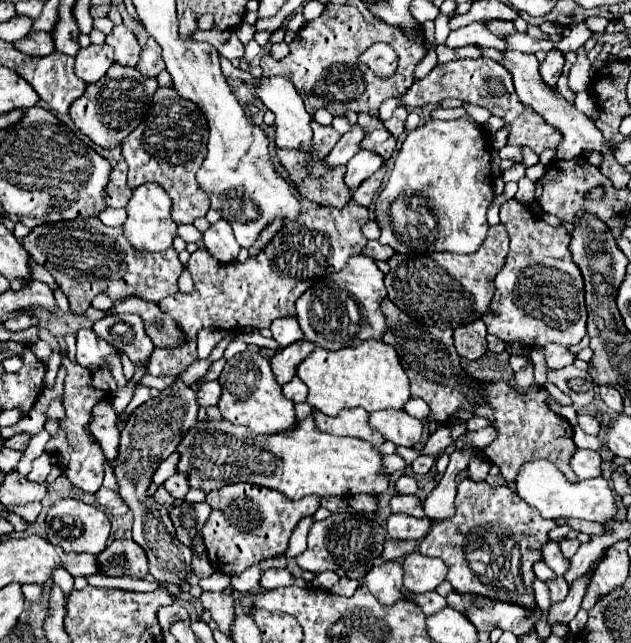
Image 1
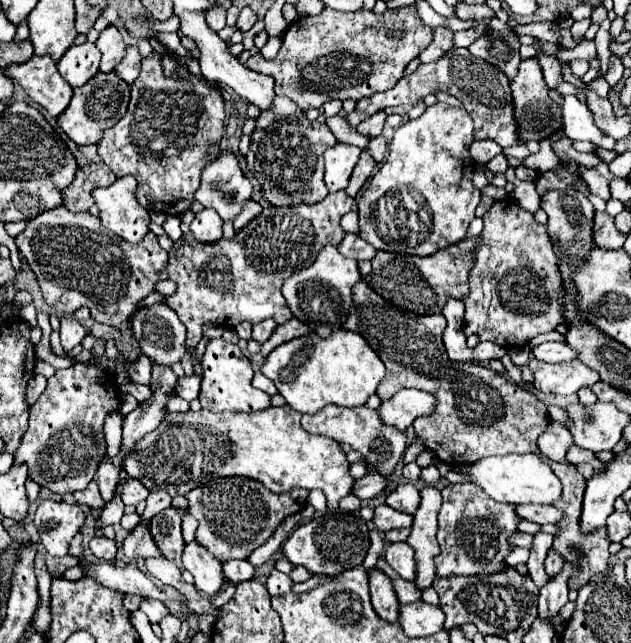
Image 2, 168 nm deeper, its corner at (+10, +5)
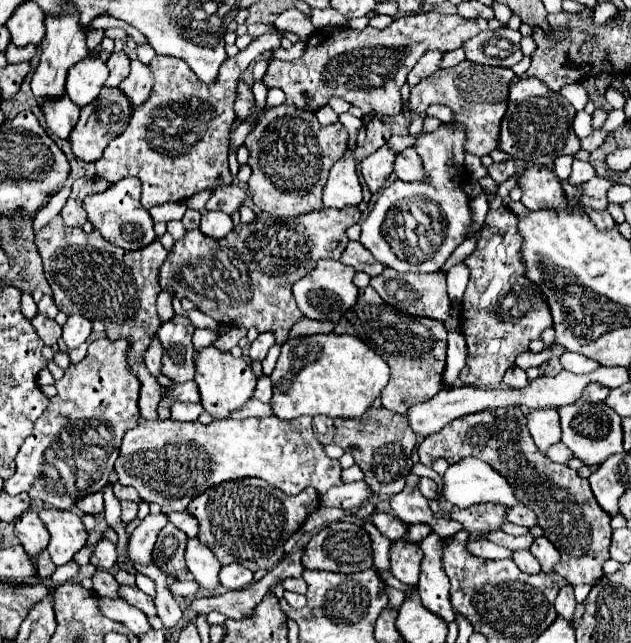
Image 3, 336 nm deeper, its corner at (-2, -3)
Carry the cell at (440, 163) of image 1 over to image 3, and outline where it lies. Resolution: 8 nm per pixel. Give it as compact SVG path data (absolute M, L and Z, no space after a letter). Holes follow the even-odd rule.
M440 124L434 132L420 132L414 140L414 150L418 152L424 162L424 170L428 178L422 182L402 182L394 180L388 188L382 190L374 208L370 210L368 218L362 222L362 236L360 242L374 254L378 262L390 266L398 272L436 272L448 260L448 256L466 240L472 228L472 208L468 196L464 196L464 182L468 178L468 170L464 164L464 142L466 142L466 128L464 124Z

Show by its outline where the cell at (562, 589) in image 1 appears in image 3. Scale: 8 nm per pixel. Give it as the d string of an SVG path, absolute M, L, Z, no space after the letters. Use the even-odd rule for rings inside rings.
M536 538L530 552L536 556L536 560L542 566L542 572L552 572L554 564L560 560L558 548L548 538Z

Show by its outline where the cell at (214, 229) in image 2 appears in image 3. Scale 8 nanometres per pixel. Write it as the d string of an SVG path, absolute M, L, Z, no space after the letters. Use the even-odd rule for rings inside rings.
M206 212L206 214L202 216L200 232L204 232L204 236L224 238L232 228L234 228L234 226L232 226L232 218L226 216L224 212Z

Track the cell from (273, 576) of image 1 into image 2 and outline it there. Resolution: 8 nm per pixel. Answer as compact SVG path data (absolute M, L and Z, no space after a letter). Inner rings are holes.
M226 560L222 564L222 568L224 568L226 582L238 584L238 582L244 582L244 580L252 580L254 578L254 568L246 560Z

